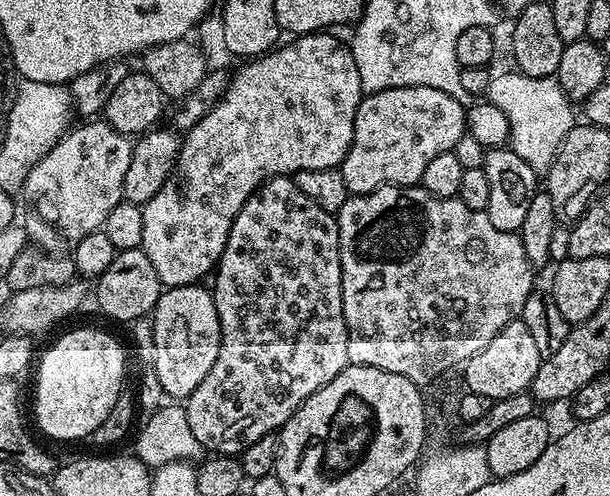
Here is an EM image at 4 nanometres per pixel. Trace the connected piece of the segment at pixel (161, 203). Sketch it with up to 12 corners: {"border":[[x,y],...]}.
{"border":[[331,33],[242,64],[142,204],[164,288],[269,179],[338,168],[364,97]]}

